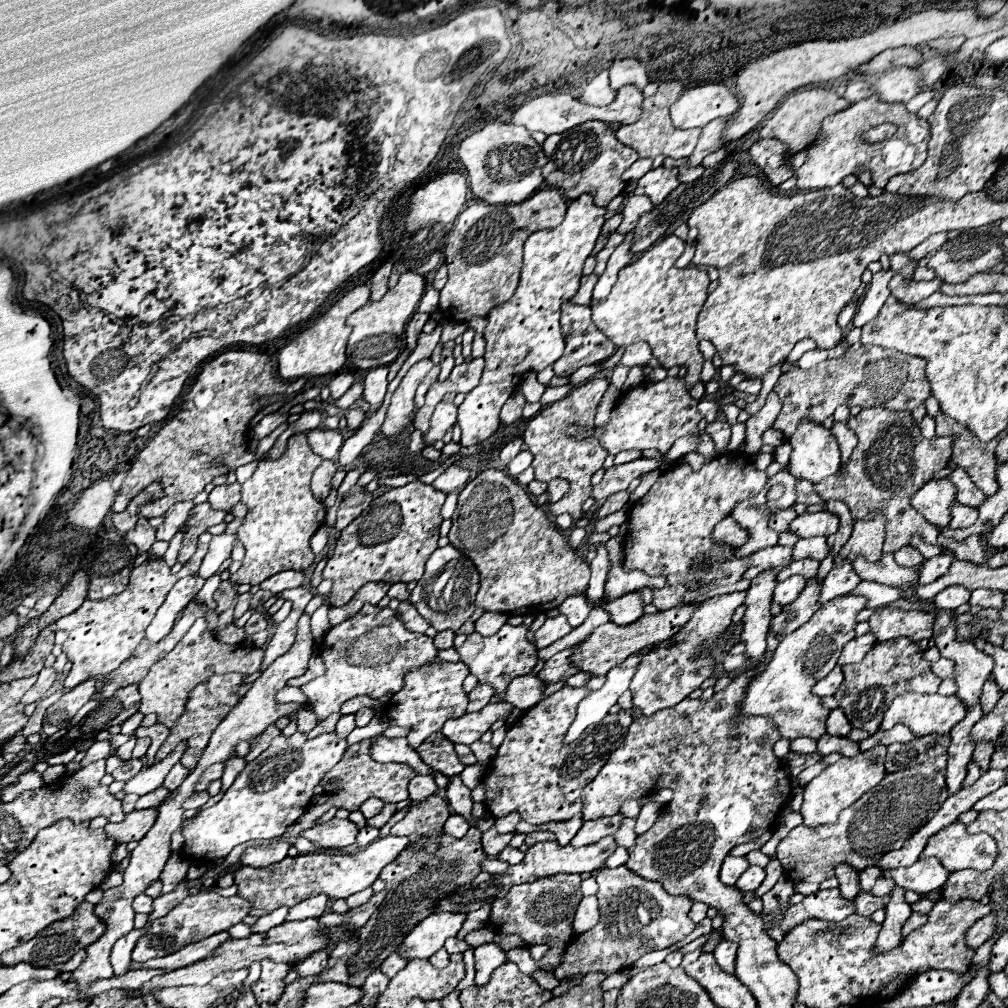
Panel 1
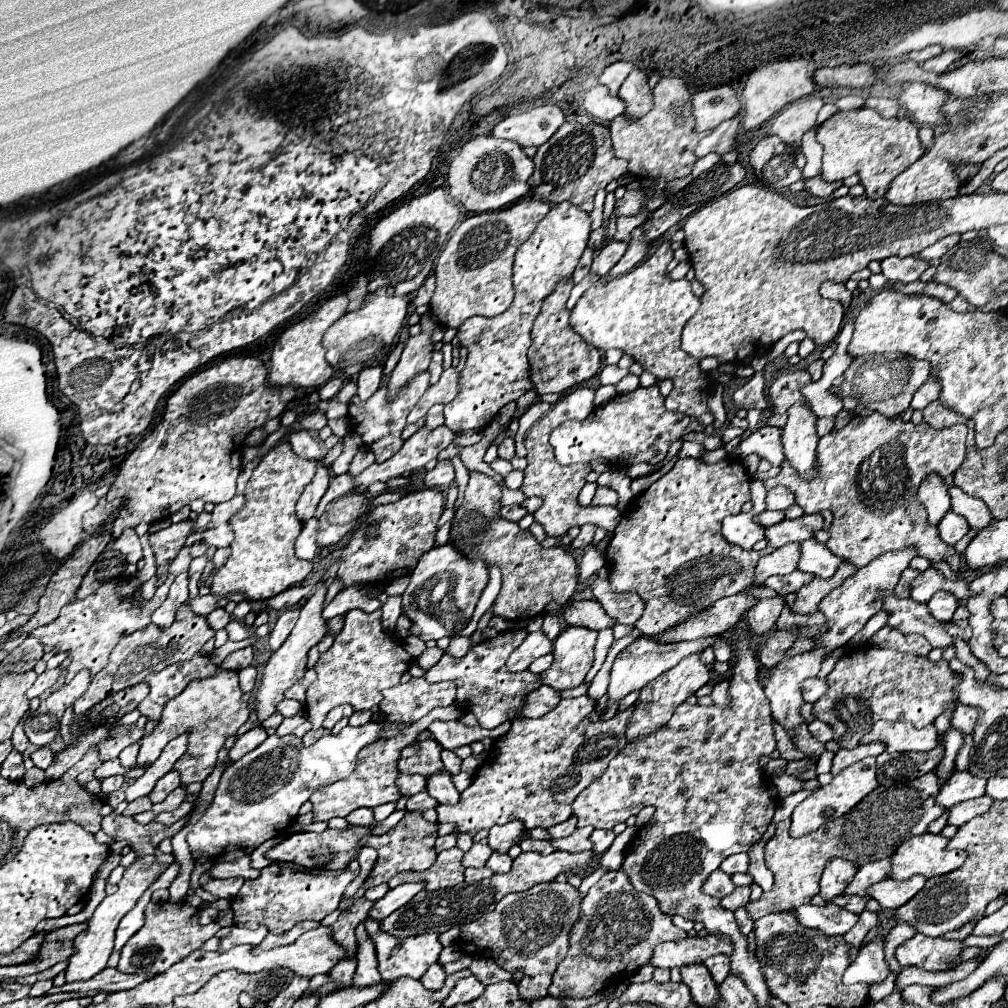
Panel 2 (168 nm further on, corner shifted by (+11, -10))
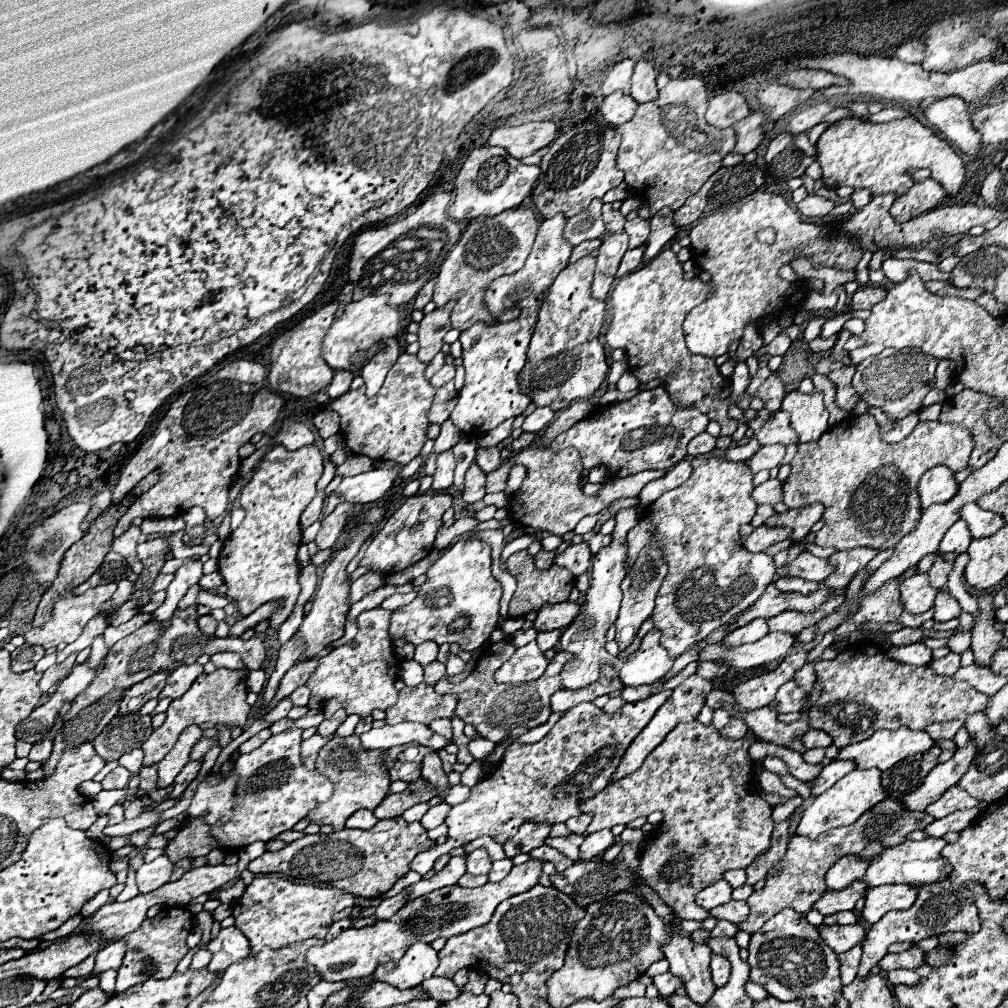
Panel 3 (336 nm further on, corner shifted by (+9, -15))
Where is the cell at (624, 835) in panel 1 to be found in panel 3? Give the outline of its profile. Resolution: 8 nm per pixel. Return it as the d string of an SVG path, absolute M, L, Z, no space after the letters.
M611 829L595 831L595 833L587 835L587 837L585 837L585 841L583 841L583 845L579 847L579 851L581 851L581 859L589 861L589 859L593 859L593 857L601 855L603 851L607 851L613 843L615 843L615 837L613 837Z

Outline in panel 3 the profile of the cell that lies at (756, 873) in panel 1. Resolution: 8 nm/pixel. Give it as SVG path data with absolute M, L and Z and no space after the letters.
M729 901L725 905L719 905L711 909L711 915L715 919L725 919L731 923L741 923L749 915L749 907L745 901Z

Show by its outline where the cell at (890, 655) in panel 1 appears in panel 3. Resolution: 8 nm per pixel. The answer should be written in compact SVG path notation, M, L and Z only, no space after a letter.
M871 641L851 643L833 661L817 661L815 671L823 691L819 701L809 709L811 727L827 731L837 749L869 739L879 729L905 725L913 731L923 731L931 723L967 719L967 715L983 709L989 701L987 695L969 683L937 675L931 665L913 667L889 659Z

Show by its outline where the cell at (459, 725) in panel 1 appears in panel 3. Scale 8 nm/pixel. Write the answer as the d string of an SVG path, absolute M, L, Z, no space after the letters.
M435 719L431 725L429 725L431 731L439 733L441 737L445 739L453 739L453 731L451 731L451 719Z

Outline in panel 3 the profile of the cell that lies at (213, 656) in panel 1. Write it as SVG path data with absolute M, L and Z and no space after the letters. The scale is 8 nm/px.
M193 663L193 665L183 665L179 669L175 669L173 673L169 673L167 683L163 687L163 691L159 693L159 699L179 699L191 685L193 681L203 673L203 665Z

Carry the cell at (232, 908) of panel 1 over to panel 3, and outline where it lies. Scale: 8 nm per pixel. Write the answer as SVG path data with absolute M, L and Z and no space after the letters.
M163 907L153 919L145 919L137 931L125 937L127 953L125 953L123 965L117 971L115 991L121 993L133 985L147 981L149 977L155 977L155 979L171 977L177 963L189 951L187 935L191 933L191 929L193 929L193 913L187 911L185 907Z

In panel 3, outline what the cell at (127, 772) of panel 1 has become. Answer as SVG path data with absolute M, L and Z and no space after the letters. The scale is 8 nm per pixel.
M115 767L103 781L103 789L127 789L127 783L131 779L131 773L123 767Z

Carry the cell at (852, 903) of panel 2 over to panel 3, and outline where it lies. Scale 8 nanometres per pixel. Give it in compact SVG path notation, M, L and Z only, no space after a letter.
M841 911L835 915L829 915L823 919L823 923L839 923L839 925L849 925L849 923L857 923L857 913L855 911Z

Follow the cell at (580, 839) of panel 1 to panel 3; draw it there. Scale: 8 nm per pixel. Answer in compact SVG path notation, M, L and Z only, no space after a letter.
M567 835L567 837L555 837L555 839L547 837L545 845L559 849L563 855L567 855L573 861L579 861L581 859L579 857L579 845L583 843L583 839L585 839L585 835Z

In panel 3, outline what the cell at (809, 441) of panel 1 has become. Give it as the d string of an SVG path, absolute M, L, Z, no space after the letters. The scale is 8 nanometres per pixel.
M791 391L785 395L781 403L781 411L789 413L791 427L799 437L799 443L811 443L819 439L827 429L827 409L823 405L823 395L803 395L799 391Z

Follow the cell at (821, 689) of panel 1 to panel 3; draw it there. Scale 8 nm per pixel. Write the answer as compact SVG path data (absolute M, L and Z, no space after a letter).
M791 679L783 683L777 691L777 703L779 703L779 713L789 713L789 711L801 711L805 705L807 693Z

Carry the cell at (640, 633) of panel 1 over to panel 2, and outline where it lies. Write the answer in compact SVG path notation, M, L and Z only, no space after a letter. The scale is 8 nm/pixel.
M739 592L729 598L721 598L713 608L697 614L697 618L689 618L677 626L677 630L669 630L669 634L659 636L659 642L681 642L681 640L697 640L707 636L721 636L735 628L735 624L743 618L743 614L757 604L757 598L749 592Z

